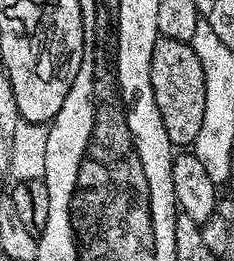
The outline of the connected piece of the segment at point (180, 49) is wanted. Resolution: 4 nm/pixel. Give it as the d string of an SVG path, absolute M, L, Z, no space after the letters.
M161 35L152 47L150 60L150 82L164 131L168 131L171 146L193 146L196 135L200 135L200 123L204 123L204 67L196 59L196 51L189 41L168 39Z

